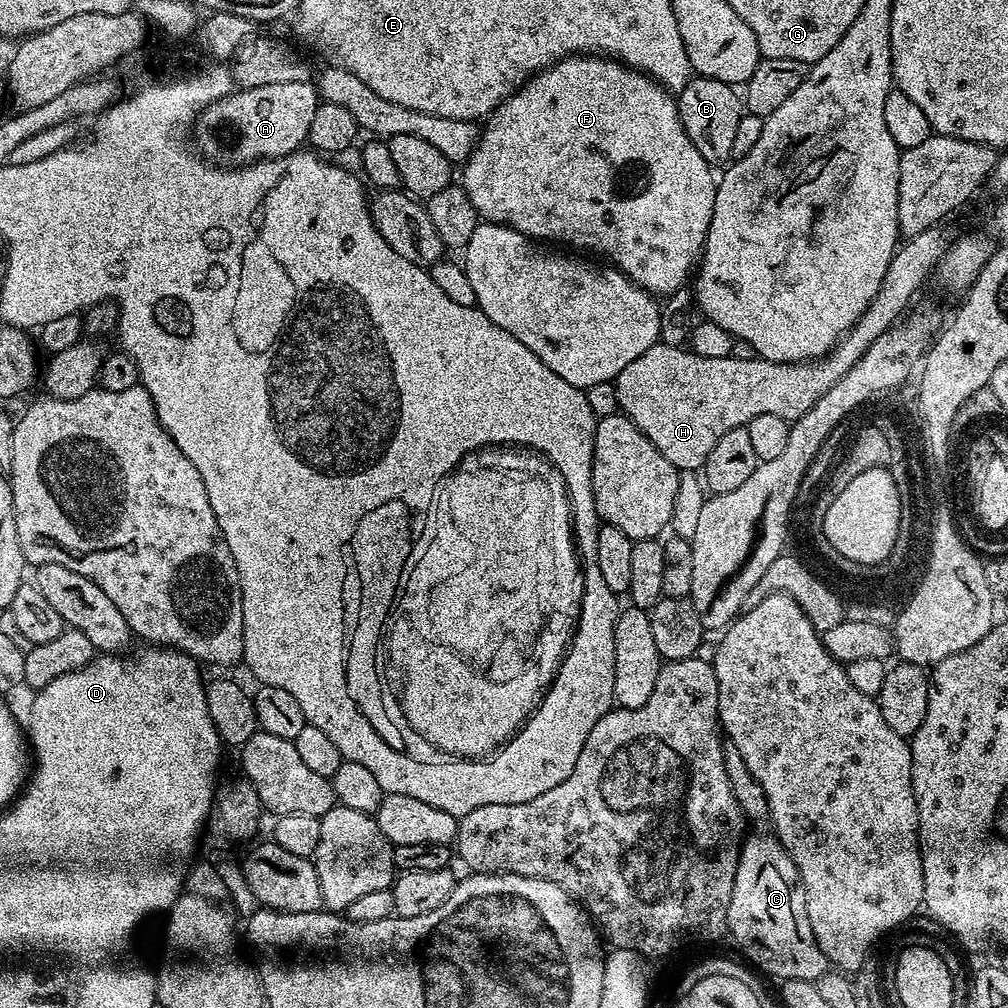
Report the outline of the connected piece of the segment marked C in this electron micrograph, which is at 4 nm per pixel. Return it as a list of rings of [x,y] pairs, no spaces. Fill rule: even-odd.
[[[745,835],[740,845],[738,870],[734,874],[734,890],[728,907],[727,931],[730,936],[732,932],[741,950],[753,960],[751,963],[761,973],[769,972],[780,982],[815,982],[829,971],[830,965],[823,950],[816,944],[798,870],[775,835],[754,835],[758,836]]]

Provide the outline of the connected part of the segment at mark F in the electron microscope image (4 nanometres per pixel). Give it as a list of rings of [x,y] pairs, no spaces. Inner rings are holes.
[[[577,54],[568,56],[565,60],[560,60],[556,64],[552,64],[549,68],[543,68],[543,70],[537,72],[536,75],[530,77],[514,95],[507,96],[507,98],[492,111],[487,117],[486,123],[489,124],[489,128],[486,129],[485,132],[483,129],[483,131],[479,133],[474,150],[468,155],[467,160],[465,160],[462,165],[462,171],[464,171],[464,180],[462,179],[464,193],[468,195],[470,202],[474,202],[474,210],[481,221],[491,222],[493,224],[507,224],[509,228],[518,230],[521,234],[536,242],[544,242],[540,240],[557,240],[560,244],[569,244],[572,248],[585,248],[586,251],[593,252],[596,256],[605,256],[605,258],[608,259],[605,261],[607,261],[611,267],[618,269],[623,276],[629,276],[637,286],[644,288],[657,298],[670,297],[672,293],[678,291],[679,288],[685,287],[685,285],[689,283],[690,277],[694,272],[694,265],[701,255],[704,247],[704,239],[708,233],[710,218],[714,210],[714,194],[716,193],[717,181],[714,179],[713,169],[706,162],[706,158],[702,158],[702,154],[698,154],[698,146],[694,146],[694,142],[690,142],[690,138],[686,134],[686,130],[680,121],[680,112],[676,109],[676,100],[674,99],[673,93],[669,92],[663,84],[652,79],[651,76],[647,76],[644,72],[639,72],[637,68],[629,68],[628,65],[621,64],[620,61],[615,58],[609,58],[603,54]]]

